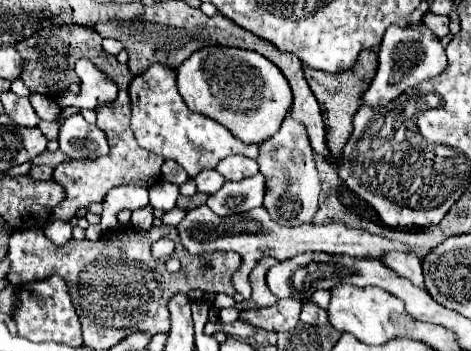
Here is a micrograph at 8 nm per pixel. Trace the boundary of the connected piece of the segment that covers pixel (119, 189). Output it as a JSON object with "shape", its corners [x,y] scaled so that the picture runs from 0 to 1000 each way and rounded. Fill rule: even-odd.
{"shape":[[[246,530],[225,553],[217,587],[212,650],[229,661],[246,650],[246,610],[255,598],[293,598],[314,587],[314,541],[301,530]]]}

